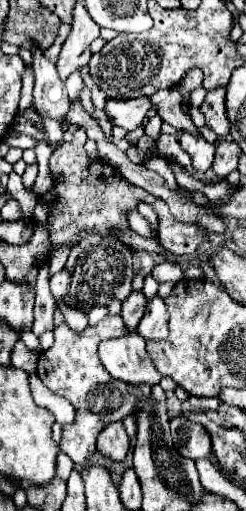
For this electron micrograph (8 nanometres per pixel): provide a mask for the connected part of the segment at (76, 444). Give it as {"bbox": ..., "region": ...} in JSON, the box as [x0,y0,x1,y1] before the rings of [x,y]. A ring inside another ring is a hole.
{"bbox":[36,314,152,464],"region":[[[108,314],[96,326],[86,326],[82,332],[70,330],[68,324],[60,324],[54,328],[54,344],[46,352],[40,354],[36,374],[38,378],[58,396],[64,396],[76,410],[76,418],[72,426],[62,426],[60,450],[68,454],[76,464],[84,464],[90,454],[96,452],[96,436],[108,422],[124,420],[128,414],[138,412],[138,402],[148,400],[152,388],[150,386],[132,386],[120,380],[114,380],[108,370],[102,366],[98,358],[98,344],[110,338],[120,338],[126,334],[126,326],[120,316]]]}

